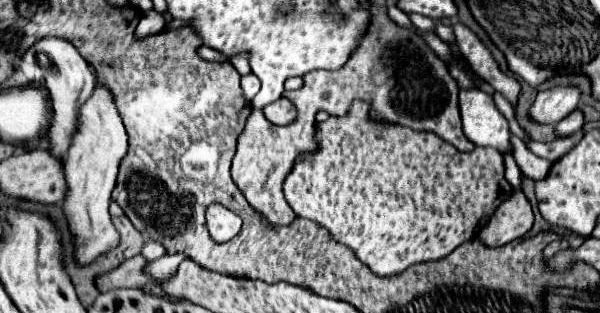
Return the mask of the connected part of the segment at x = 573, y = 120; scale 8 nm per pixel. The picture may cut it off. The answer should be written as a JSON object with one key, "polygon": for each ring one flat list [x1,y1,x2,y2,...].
{"polygon":[[574,111,572,115,568,115,564,121,560,121,556,125,554,133,556,133,556,137,572,137,576,131,582,129,582,123,584,123,582,113,580,111]]}

